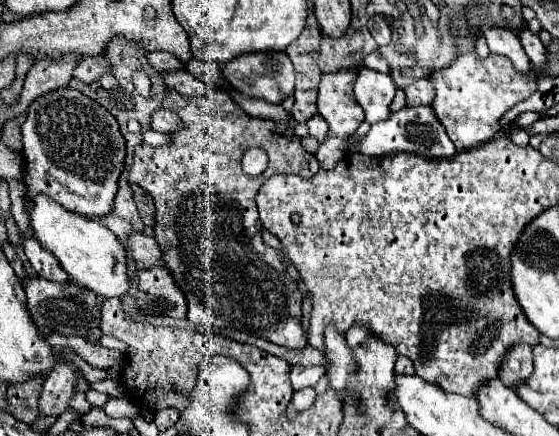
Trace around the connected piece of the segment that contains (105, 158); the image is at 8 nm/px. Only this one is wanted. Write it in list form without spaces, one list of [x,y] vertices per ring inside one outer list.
[[[66,86],[36,98],[28,108],[26,122],[22,124],[22,138],[24,138],[22,156],[26,160],[24,182],[28,186],[30,196],[46,194],[58,204],[62,204],[66,210],[88,218],[104,216],[112,210],[112,200],[118,190],[116,182],[118,176],[122,174],[122,162],[126,156],[126,142],[120,134],[114,116],[108,110],[104,110],[96,100]]]

